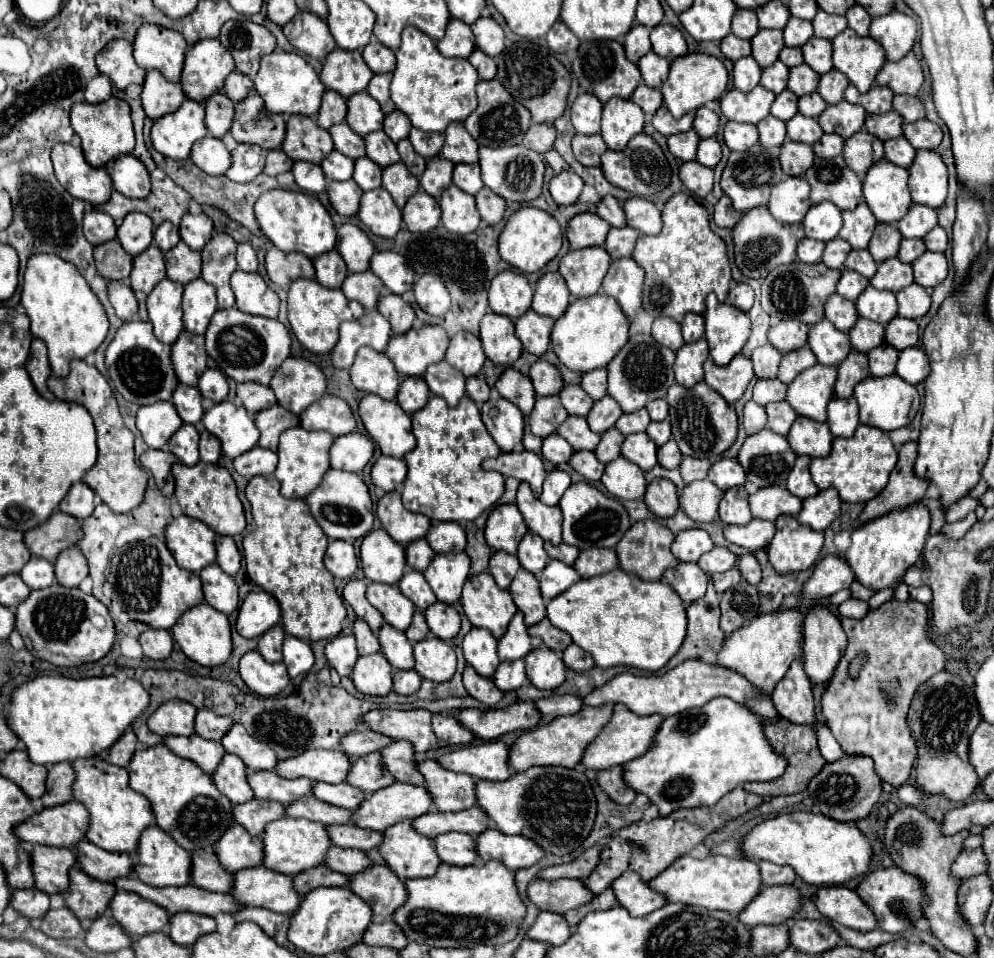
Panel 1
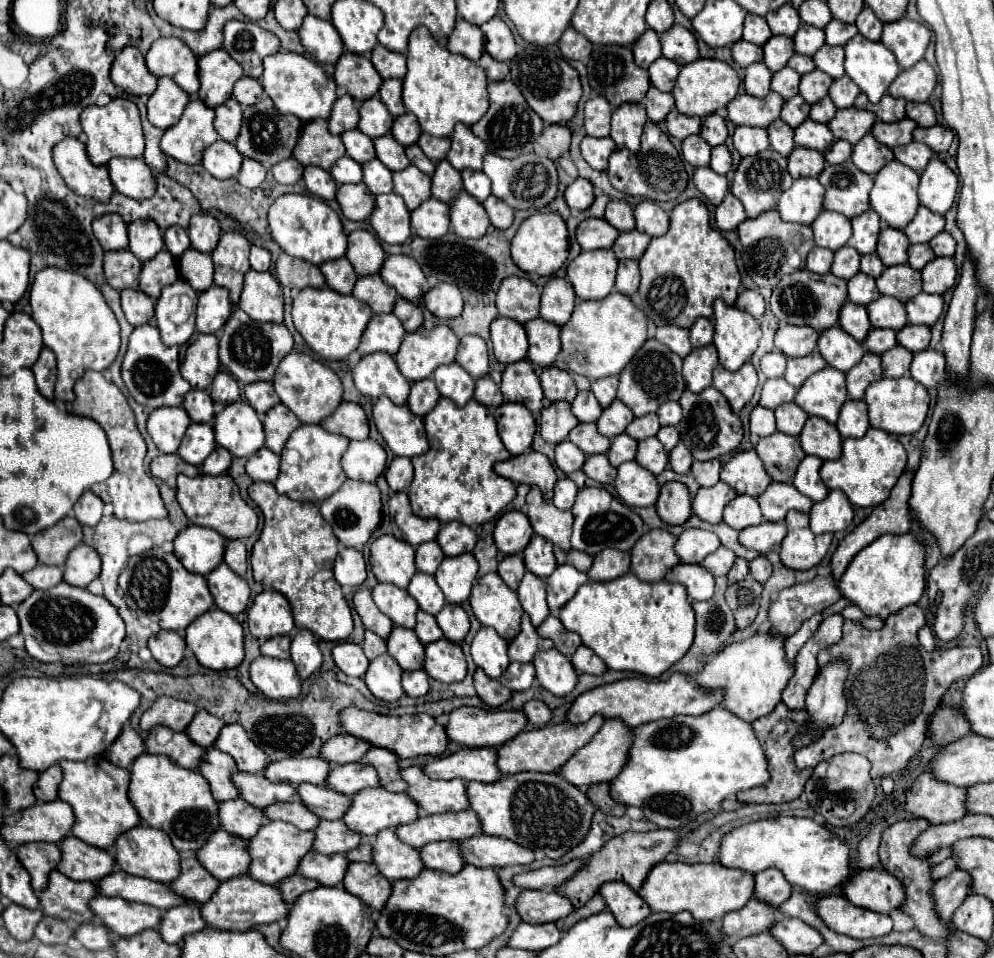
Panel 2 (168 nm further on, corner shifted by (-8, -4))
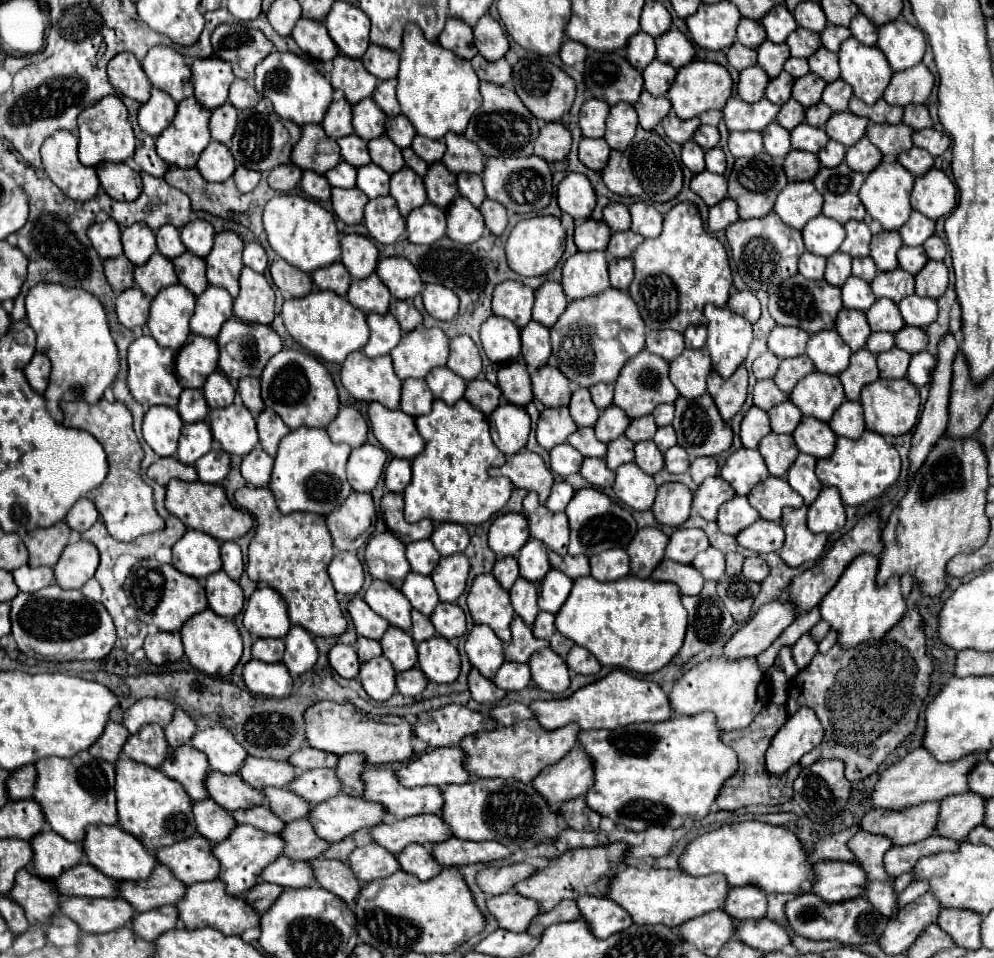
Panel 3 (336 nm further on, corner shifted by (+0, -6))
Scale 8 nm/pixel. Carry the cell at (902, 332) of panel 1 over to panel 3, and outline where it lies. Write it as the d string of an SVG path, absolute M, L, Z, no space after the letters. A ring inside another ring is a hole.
M910 325L902 327L902 329L894 335L894 339L896 339L896 347L908 351L910 355L924 351L926 345L928 345L928 335L926 335L926 331L924 331L924 329L918 329L918 327L910 327Z

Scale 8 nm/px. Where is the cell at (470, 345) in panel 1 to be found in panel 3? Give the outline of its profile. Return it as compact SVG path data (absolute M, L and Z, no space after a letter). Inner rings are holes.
M460 335L450 341L448 369L458 373L466 381L470 381L482 371L482 359L480 359L478 347L468 335Z

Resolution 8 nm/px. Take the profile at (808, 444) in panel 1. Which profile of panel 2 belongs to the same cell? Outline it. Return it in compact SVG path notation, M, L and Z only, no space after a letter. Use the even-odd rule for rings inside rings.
M808 417L798 439L806 455L816 455L822 461L838 459L842 455L842 437L836 425L822 417Z

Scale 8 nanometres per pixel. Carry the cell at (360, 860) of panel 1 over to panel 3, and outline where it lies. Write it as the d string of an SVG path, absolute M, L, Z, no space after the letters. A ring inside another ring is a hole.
M280 855L268 867L264 867L260 879L280 885L284 889L300 889L310 887L314 883L314 875L308 861L292 861L284 855Z

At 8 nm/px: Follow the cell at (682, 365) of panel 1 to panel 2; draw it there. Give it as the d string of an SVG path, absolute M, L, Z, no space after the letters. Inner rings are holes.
M706 345L700 349L692 349L692 353L684 359L684 381L692 393L700 393L712 385L712 369L718 363L718 353L714 345Z

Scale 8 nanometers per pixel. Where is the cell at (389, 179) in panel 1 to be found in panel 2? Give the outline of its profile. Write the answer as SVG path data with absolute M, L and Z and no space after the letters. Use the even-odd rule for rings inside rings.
M416 165L394 173L394 191L404 199L408 211L414 211L422 201L430 199L430 177L424 175Z

